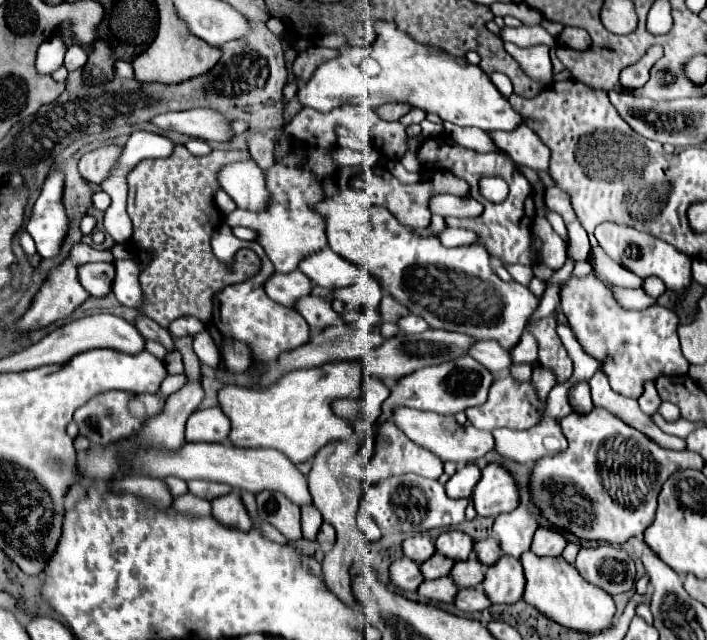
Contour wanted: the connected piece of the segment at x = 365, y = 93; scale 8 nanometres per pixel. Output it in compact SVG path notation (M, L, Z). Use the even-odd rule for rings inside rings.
M373 23L377 39L371 47L341 47L341 57L323 63L309 83L301 85L297 99L303 107L317 111L331 111L345 103L369 105L377 109L389 101L411 103L427 113L437 113L443 121L461 127L479 127L491 131L515 131L525 123L509 99L505 99L491 83L489 75L463 57L453 57L441 49L415 43L409 35L401 33L393 23Z

